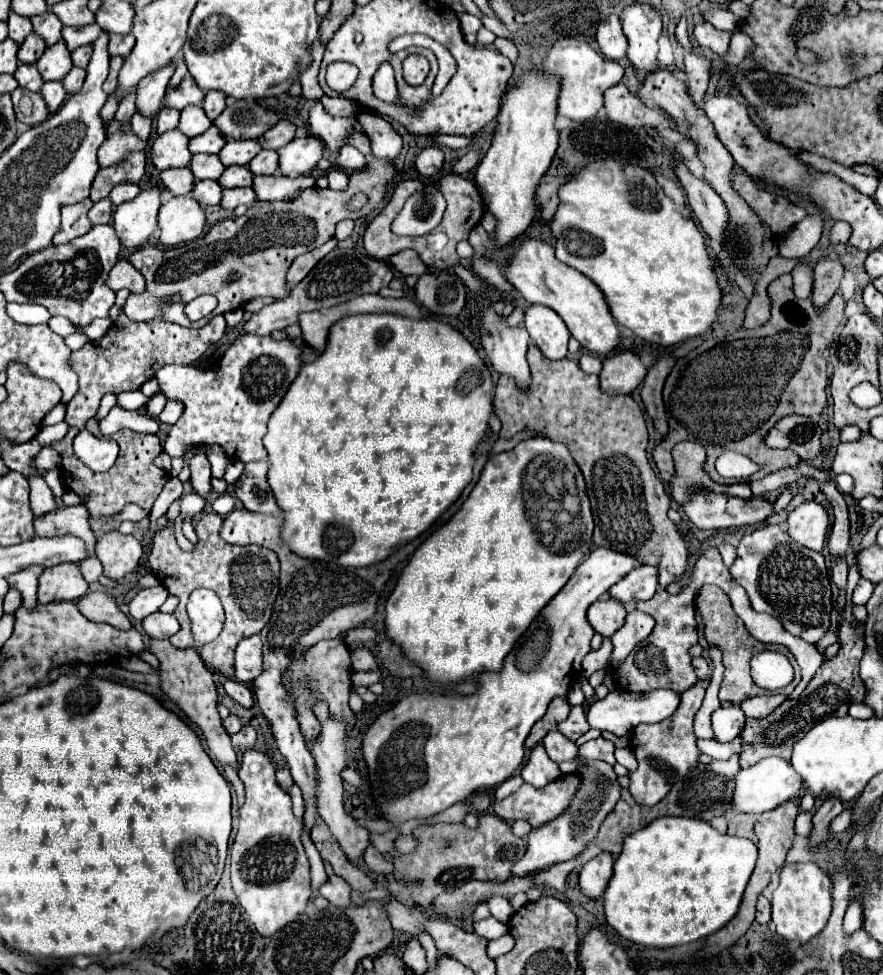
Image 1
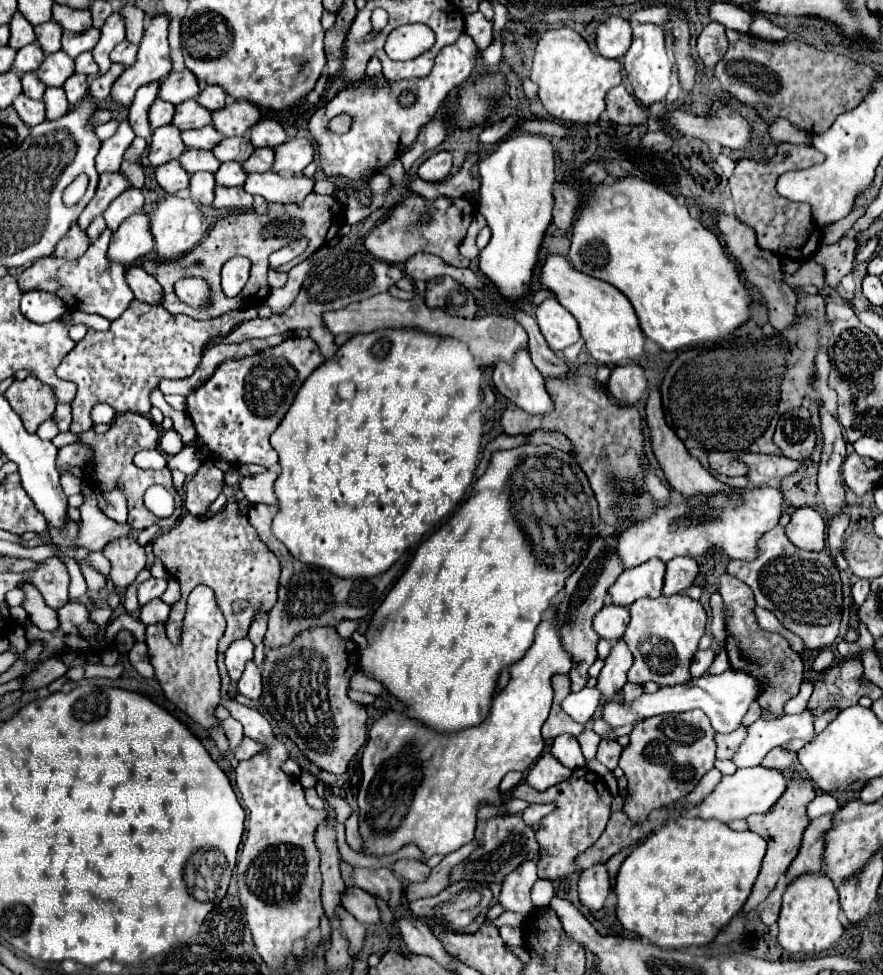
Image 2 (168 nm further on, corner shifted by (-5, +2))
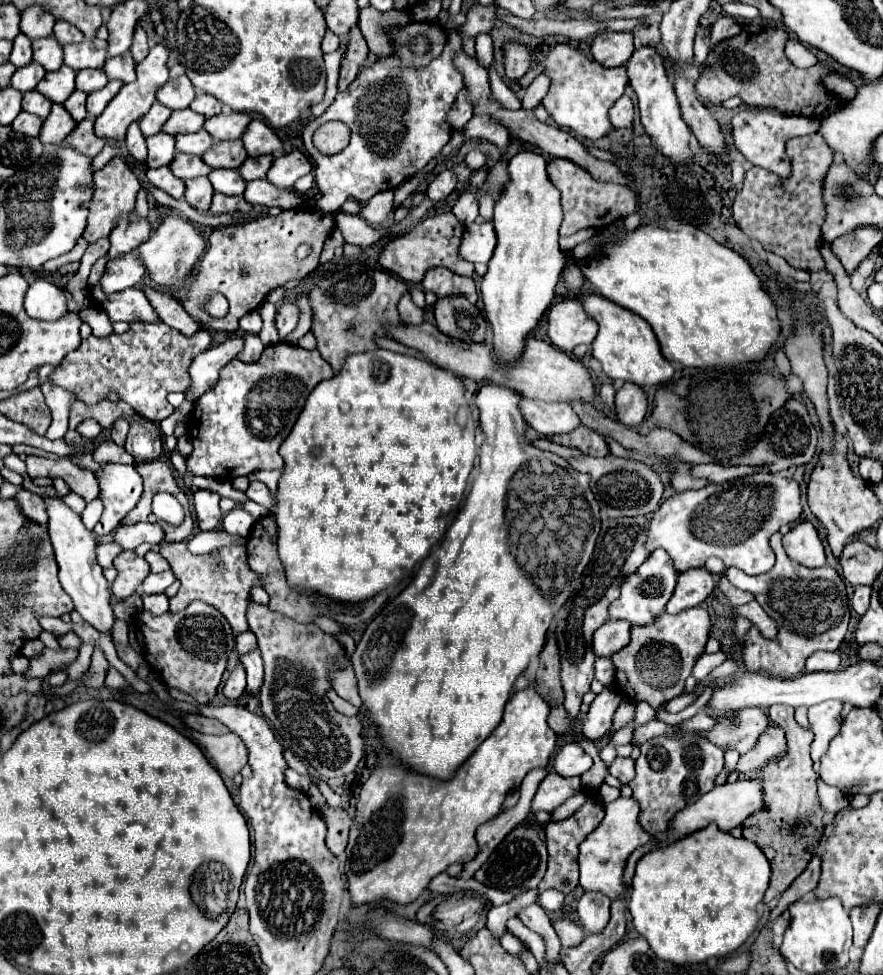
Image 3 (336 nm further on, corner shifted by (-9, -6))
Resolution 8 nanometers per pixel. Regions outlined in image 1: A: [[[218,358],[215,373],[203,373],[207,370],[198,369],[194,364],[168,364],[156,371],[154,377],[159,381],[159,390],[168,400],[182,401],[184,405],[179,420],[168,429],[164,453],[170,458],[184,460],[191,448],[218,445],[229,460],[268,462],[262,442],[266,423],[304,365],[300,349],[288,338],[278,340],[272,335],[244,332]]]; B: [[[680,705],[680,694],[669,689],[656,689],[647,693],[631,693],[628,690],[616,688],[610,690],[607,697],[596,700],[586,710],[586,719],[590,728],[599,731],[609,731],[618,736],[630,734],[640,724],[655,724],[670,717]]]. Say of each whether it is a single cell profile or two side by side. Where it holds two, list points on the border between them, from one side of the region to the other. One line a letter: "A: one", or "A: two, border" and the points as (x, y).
A: one
B: one

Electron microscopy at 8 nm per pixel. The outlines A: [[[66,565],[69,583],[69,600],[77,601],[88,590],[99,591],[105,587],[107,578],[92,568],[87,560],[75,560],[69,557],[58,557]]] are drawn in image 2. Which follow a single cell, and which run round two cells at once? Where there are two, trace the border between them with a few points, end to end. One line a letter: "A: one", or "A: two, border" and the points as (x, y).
A: two, border (77, 560), (76, 562), (88, 588)

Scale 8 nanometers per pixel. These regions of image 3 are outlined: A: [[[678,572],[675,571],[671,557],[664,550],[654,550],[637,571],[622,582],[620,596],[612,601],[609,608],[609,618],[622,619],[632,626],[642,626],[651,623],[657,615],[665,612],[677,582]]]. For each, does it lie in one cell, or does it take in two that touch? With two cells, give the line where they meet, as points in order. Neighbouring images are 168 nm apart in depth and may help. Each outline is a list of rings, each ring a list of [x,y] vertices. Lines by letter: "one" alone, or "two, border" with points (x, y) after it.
A: one

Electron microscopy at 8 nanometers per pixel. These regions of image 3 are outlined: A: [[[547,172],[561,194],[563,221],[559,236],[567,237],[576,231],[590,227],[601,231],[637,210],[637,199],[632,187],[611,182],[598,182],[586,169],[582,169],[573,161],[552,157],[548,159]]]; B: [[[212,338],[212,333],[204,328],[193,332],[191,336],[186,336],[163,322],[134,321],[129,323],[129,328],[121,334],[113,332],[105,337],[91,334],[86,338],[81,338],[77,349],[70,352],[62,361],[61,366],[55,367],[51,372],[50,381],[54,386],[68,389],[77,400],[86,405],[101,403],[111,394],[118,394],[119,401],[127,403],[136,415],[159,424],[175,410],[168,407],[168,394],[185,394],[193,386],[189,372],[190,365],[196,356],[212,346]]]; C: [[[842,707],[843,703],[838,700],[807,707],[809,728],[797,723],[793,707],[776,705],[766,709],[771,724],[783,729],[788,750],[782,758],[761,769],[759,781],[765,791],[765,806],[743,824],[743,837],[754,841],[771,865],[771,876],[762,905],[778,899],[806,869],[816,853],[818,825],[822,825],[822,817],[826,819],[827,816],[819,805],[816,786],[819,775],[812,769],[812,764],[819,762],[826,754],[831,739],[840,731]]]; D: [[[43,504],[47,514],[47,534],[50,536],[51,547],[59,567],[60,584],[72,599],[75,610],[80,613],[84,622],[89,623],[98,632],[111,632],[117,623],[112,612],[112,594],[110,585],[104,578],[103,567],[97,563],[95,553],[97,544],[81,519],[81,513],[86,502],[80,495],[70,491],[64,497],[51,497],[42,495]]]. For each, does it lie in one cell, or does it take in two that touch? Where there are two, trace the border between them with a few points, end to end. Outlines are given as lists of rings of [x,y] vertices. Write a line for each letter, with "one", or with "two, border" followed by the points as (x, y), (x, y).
A: one
B: one
C: two, border (808, 729), (813, 735), (810, 743), (810, 757), (813, 761)
D: two, border (60, 497), (63, 502), (80, 515)

